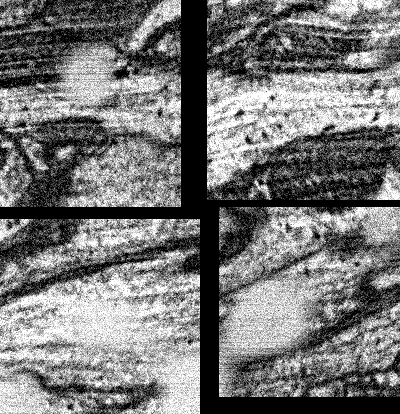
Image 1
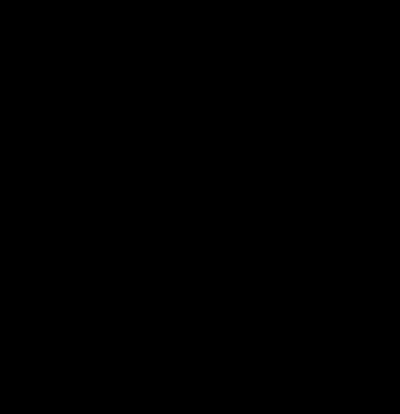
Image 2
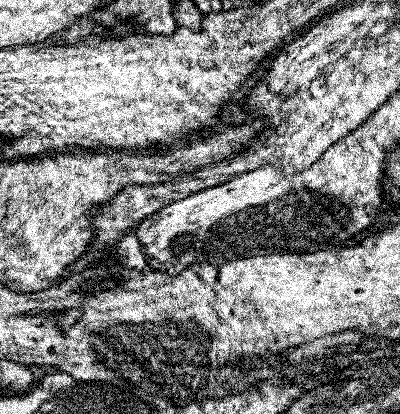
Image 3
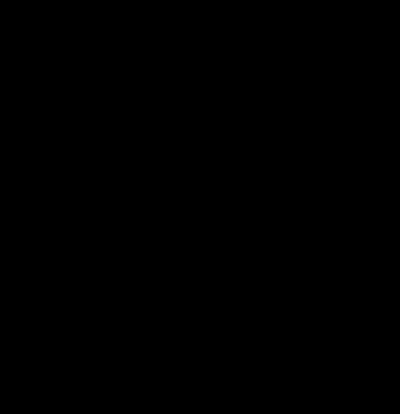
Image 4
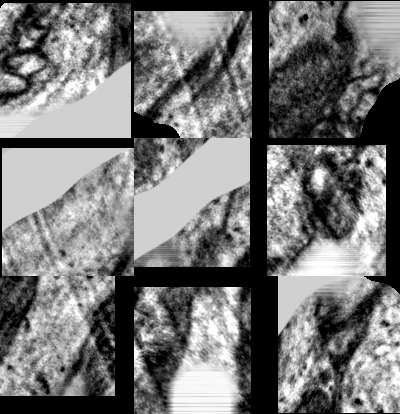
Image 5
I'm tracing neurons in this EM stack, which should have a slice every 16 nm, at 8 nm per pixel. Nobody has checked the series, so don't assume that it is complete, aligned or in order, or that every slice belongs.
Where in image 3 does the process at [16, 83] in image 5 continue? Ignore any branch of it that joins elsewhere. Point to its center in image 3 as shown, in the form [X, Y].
[150, 5]

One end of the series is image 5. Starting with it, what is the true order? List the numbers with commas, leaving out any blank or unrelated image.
5, 1, 3

